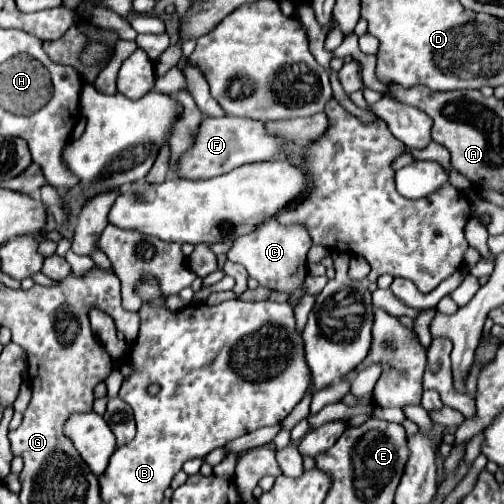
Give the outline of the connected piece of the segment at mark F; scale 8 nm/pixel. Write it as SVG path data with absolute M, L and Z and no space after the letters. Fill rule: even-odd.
M224 115L220 119L204 117L198 127L194 145L186 153L182 153L180 159L176 161L178 177L190 179L190 181L212 179L216 175L228 173L234 167L240 167L246 163L270 161L280 151L282 151L282 143L278 143L276 137L266 133L262 121L252 121L252 119L242 119L242 117L232 117L232 115Z

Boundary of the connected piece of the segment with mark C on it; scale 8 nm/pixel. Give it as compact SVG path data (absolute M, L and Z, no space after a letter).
M272 217L264 223L260 223L248 235L238 237L228 251L228 259L244 265L248 275L252 279L256 279L262 287L270 287L274 291L288 291L290 301L294 301L304 293L302 281L308 275L306 253L308 253L310 245L312 245L312 239L304 225L280 225Z

